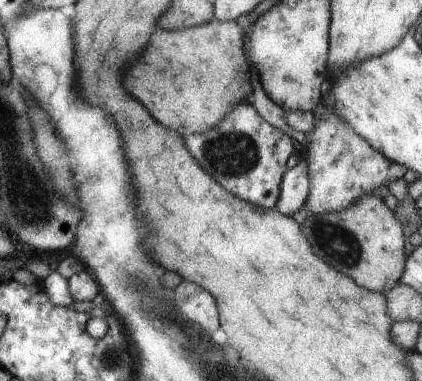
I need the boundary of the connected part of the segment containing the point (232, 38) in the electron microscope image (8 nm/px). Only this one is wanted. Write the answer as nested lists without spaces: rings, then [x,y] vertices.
[[[215,17],[212,18],[206,25],[194,26],[183,30],[165,30],[156,29],[154,35],[152,35],[152,41],[148,45],[148,49],[142,53],[142,57],[132,65],[132,69],[126,73],[126,79],[124,79],[124,87],[152,113],[152,117],[162,123],[164,127],[172,129],[172,131],[178,131],[182,137],[186,135],[194,135],[194,133],[206,133],[210,129],[214,129],[214,125],[218,125],[218,121],[222,121],[226,114],[229,114],[234,109],[235,105],[242,103],[252,103],[253,89],[250,84],[250,75],[252,73],[251,65],[249,61],[245,60],[245,51],[243,50],[243,33],[240,25],[236,21],[219,22]]]

